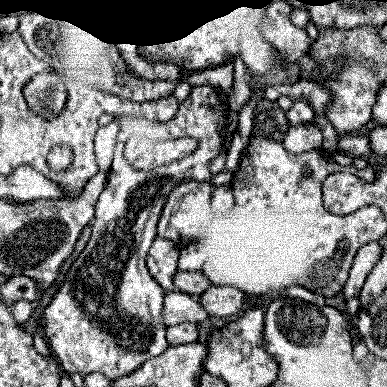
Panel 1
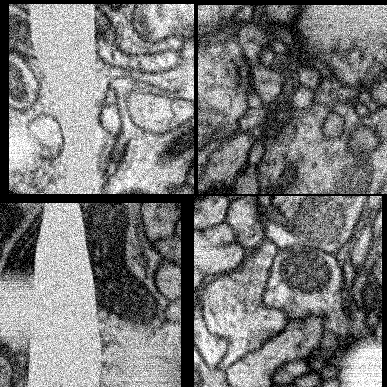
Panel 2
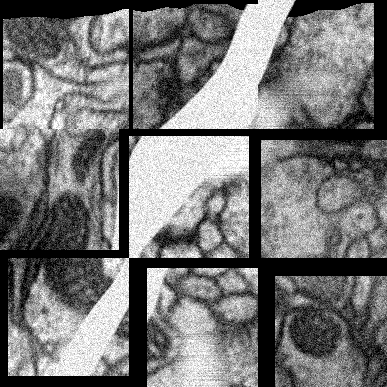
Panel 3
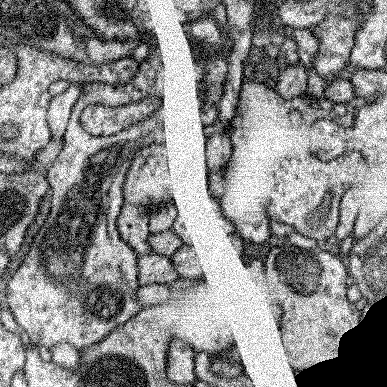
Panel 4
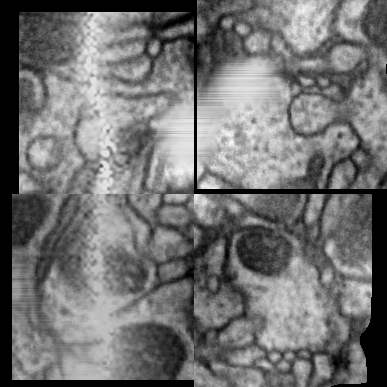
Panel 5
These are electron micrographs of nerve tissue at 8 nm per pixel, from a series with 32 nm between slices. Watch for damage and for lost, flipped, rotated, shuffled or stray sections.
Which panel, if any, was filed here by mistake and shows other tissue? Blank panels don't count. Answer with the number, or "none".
none

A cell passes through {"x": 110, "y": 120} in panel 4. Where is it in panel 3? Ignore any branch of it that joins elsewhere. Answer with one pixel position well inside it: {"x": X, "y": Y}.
{"x": 87, "y": 128}

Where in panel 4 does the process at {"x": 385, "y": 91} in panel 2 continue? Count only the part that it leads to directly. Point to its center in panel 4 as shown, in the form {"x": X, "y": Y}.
{"x": 365, "y": 83}

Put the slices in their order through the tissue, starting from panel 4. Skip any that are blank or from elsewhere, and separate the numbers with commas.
4, 1, 5, 3, 2

